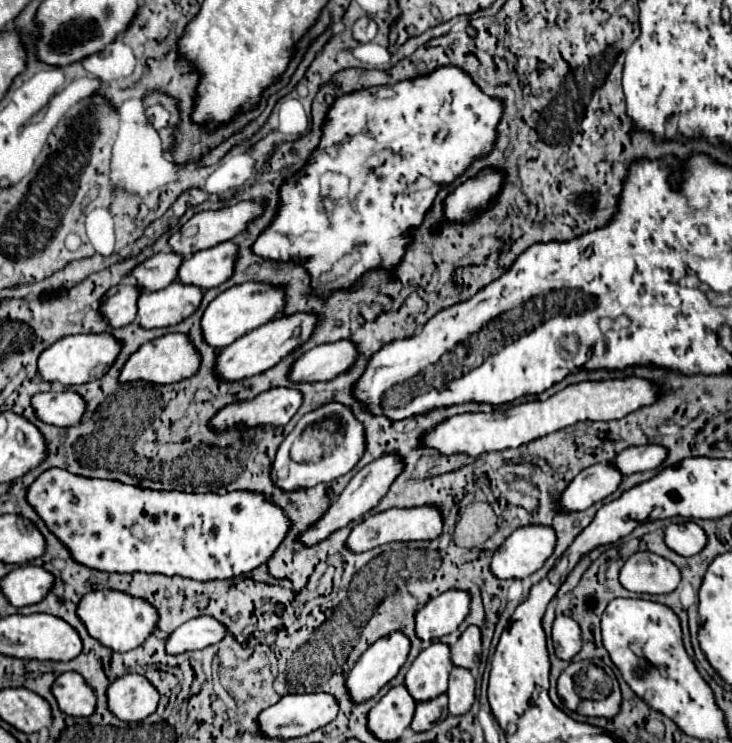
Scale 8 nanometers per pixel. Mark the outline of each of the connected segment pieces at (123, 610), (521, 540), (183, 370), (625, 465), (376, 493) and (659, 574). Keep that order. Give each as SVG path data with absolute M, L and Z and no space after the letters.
M91 591L85 597L81 597L75 613L83 621L93 639L119 653L139 647L151 635L151 629L155 629L157 621L155 609L151 609L147 601L129 597L119 591Z
M525 525L513 531L493 553L491 571L497 579L525 579L551 557L555 531L545 525Z
M169 333L159 339L153 339L145 345L141 345L121 367L119 371L119 383L131 383L131 381L147 381L147 383L177 383L185 377L191 377L199 367L199 353L191 347L189 339L181 333Z
M643 445L643 447L631 447L621 451L611 465L621 473L621 475L631 475L647 469L655 469L663 463L667 457L667 451L659 445Z
M383 455L383 457L379 457L377 461L365 465L365 467L349 481L349 485L347 485L345 491L337 497L337 501L327 507L327 511L321 515L321 519L315 521L313 525L309 525L307 531L299 533L297 541L303 543L303 545L307 545L307 547L319 545L319 543L325 541L331 533L335 533L335 531L347 527L349 523L353 523L353 521L357 521L357 519L361 519L365 513L369 513L373 507L377 507L377 503L383 499L383 495L387 493L387 489L389 489L389 485L393 483L393 479L401 473L401 469L403 469L403 467L401 467L401 463L397 461L395 455Z
M641 551L627 559L621 569L619 581L627 591L633 593L671 593L679 585L679 569L661 555Z

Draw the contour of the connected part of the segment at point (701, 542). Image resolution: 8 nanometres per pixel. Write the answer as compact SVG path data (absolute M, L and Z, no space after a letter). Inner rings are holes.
M693 521L671 523L665 529L665 545L677 555L683 555L683 557L697 555L705 547L705 543L707 543L705 531Z

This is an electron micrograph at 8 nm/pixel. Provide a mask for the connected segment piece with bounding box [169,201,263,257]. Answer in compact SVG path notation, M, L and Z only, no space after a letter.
M239 201L237 205L231 205L231 207L221 207L221 209L215 209L215 211L201 211L201 213L195 213L185 225L181 225L181 229L177 233L173 233L169 237L169 247L173 253L181 255L181 257L189 257L191 253L197 253L201 249L207 249L207 247L213 247L217 243L223 243L223 241L229 241L233 235L239 235L245 231L247 223L261 215L261 205L259 203L253 203L253 201Z

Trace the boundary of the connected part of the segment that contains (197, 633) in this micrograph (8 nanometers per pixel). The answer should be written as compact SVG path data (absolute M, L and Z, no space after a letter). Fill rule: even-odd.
M197 617L181 627L177 627L169 637L167 637L167 653L169 655L181 655L187 651L197 651L205 649L217 641L223 639L227 629L219 625L213 617Z

